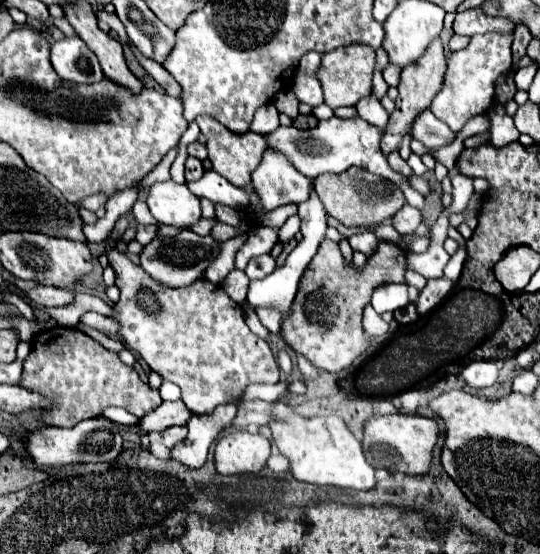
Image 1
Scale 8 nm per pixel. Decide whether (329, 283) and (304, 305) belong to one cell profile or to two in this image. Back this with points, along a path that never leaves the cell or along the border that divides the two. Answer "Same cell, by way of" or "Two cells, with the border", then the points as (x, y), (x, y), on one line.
Same cell, by way of (312, 305)

